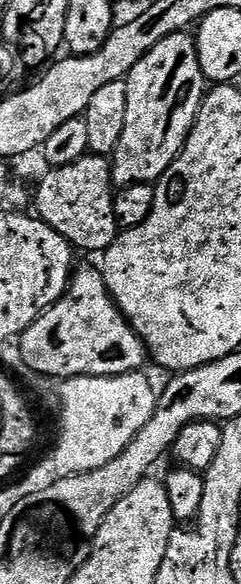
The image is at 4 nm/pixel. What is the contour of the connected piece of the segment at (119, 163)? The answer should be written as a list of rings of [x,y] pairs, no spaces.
[[[185,30],[158,41],[134,65],[126,82],[126,125],[122,129],[122,141],[118,141],[118,149],[110,159],[112,182],[117,188],[132,183],[155,184],[180,156],[206,94],[195,38]]]

